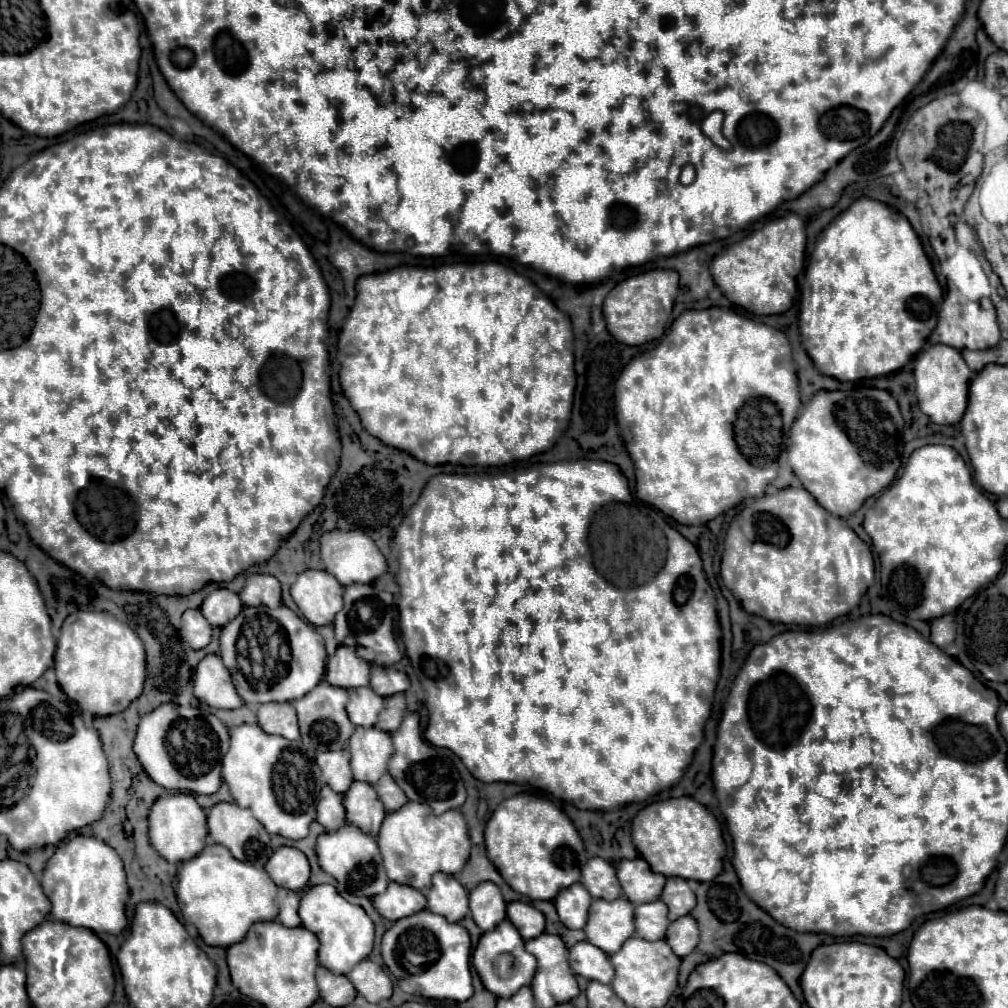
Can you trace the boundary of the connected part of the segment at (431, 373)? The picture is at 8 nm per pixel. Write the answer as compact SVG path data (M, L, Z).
M452 263L434 269L396 267L386 271L386 275L374 273L374 275L360 277L356 283L354 307L350 309L339 334L338 363L340 363L342 391L348 397L354 411L360 415L364 429L370 435L382 439L382 443L406 451L418 461L424 461L428 465L454 463L466 467L470 465L496 467L496 465L508 465L512 461L530 459L532 455L548 451L568 427L576 389L574 335L568 315L562 313L536 285L532 285L530 279L514 273L512 269L500 263L472 263L472 265Z

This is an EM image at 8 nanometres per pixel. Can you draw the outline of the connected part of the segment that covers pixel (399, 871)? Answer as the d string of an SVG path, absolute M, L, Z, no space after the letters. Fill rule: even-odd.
M408 801L402 809L388 813L382 829L378 833L378 847L382 856L382 866L386 869L390 881L410 885L418 891L430 889L432 875L436 871L456 875L462 871L464 863L470 857L470 837L468 827L456 813L456 831L436 831L438 817L426 807L426 803Z

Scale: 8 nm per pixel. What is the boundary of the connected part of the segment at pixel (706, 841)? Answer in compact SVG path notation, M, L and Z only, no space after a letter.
M680 797L680 799L666 799L648 805L644 811L636 815L632 821L632 841L638 849L638 853L650 863L652 871L658 871L666 877L682 877L682 879L694 879L694 881L712 881L722 871L722 857L724 857L724 839L722 829L716 817L698 801L692 797Z

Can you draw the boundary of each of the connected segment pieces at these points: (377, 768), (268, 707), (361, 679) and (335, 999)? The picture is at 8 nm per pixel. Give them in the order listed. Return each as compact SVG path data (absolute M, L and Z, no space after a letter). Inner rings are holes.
M356 727L350 737L350 765L356 781L376 783L388 767L388 759L394 753L390 733L376 727Z
M264 703L258 707L258 723L266 733L286 739L300 739L298 721L290 703Z
M338 647L336 653L328 659L326 667L326 681L336 687L352 689L352 687L364 687L370 681L370 663L364 659L358 659L350 647Z
M318 967L316 981L318 981L322 1001L326 1001L332 1007L346 1007L356 997L354 985L350 983L350 979L346 975L334 975L332 971Z

